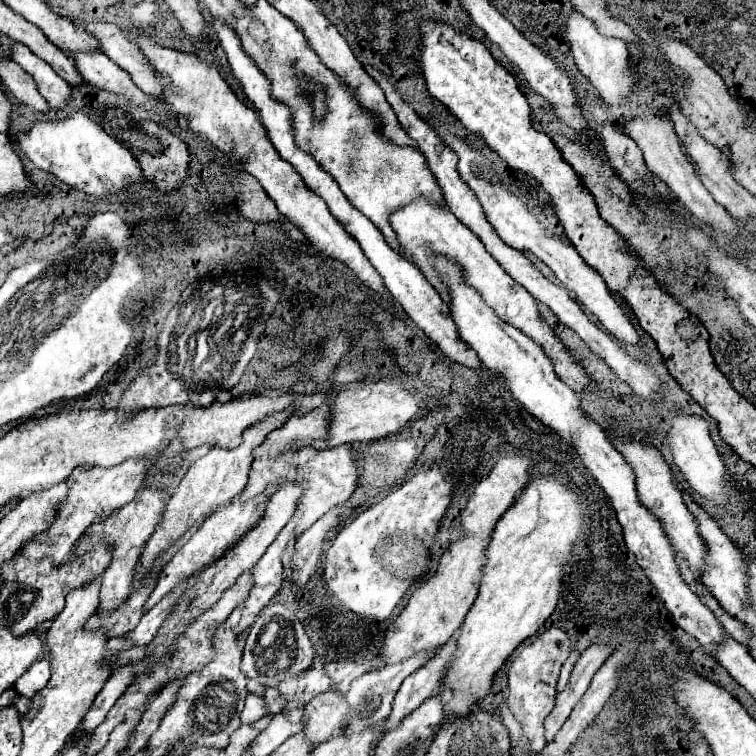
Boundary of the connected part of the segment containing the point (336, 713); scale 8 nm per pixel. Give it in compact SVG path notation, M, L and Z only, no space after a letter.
M330 689L322 695L316 695L304 707L304 727L302 733L312 745L320 745L336 735L340 735L342 727L346 725L348 703L344 693Z

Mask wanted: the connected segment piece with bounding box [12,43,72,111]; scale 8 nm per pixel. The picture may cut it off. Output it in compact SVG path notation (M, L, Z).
M14 43L12 45L12 59L26 73L30 73L34 77L34 81L36 81L36 85L40 89L40 95L50 103L52 109L60 111L60 109L66 107L66 103L72 97L72 87L60 75L56 75L56 71L46 61L42 61L40 57L36 57L22 43Z

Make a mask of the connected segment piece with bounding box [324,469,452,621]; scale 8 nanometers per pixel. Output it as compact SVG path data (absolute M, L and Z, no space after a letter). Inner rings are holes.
M428 469L392 491L346 525L326 555L324 577L330 593L348 611L382 621L390 617L412 579L424 573L438 523L450 503L452 483L444 469Z

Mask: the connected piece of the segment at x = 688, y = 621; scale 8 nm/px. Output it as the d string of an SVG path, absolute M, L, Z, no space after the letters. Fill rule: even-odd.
M438 257L436 259L436 271L444 277L444 281L450 287L452 301L448 303L448 307L450 307L450 313L452 313L456 325L458 325L460 339L464 343L468 343L478 353L480 361L488 369L494 369L504 379L504 383L508 385L512 395L522 403L522 407L530 415L534 415L538 421L548 425L566 445L574 447L574 451L580 455L584 467L590 469L590 473L596 477L600 487L610 497L610 501L616 509L616 515L618 515L618 523L624 529L626 547L634 553L636 563L644 569L646 577L656 587L656 591L658 591L660 599L664 601L666 609L670 611L674 623L680 625L692 637L696 637L700 641L700 645L706 649L706 653L712 655L714 647L718 643L722 643L724 627L716 621L712 611L708 611L708 607L682 581L678 567L676 567L676 561L674 561L674 549L666 539L662 523L638 501L632 467L610 445L606 431L582 411L580 397L566 383L562 383L556 377L552 363L544 355L544 351L532 339L528 339L522 331L504 323L482 301L482 297L476 289L472 289L470 285L464 285L462 273L452 261Z

